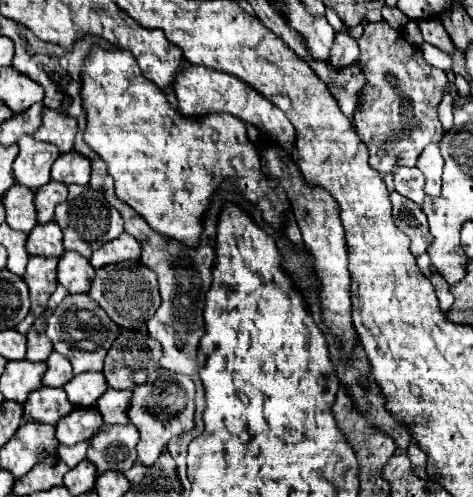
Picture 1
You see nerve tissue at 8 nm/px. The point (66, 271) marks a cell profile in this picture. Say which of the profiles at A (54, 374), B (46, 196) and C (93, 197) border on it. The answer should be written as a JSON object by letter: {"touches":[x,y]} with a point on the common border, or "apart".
{"A":"apart","B":"apart","C":{"touches":[77,253]}}

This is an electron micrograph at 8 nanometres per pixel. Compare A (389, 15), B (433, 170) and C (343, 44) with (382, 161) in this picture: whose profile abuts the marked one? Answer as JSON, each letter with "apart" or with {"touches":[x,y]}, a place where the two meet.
{"A":{"touches":[390,25]},"B":{"touches":[423,150]},"C":{"touches":[358,53]}}

